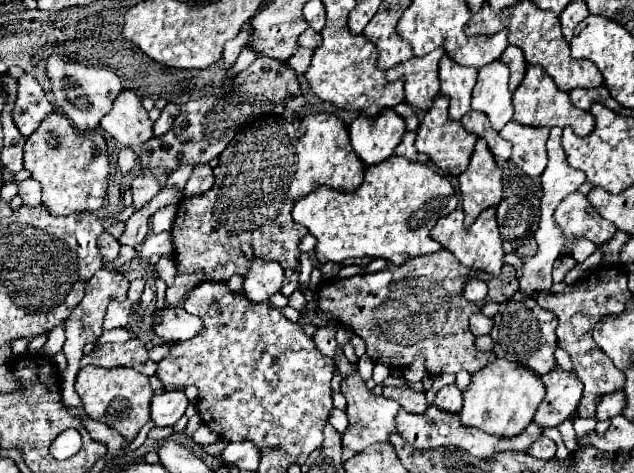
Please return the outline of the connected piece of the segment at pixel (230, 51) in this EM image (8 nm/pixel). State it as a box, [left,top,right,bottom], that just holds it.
[224,23,252,67]

